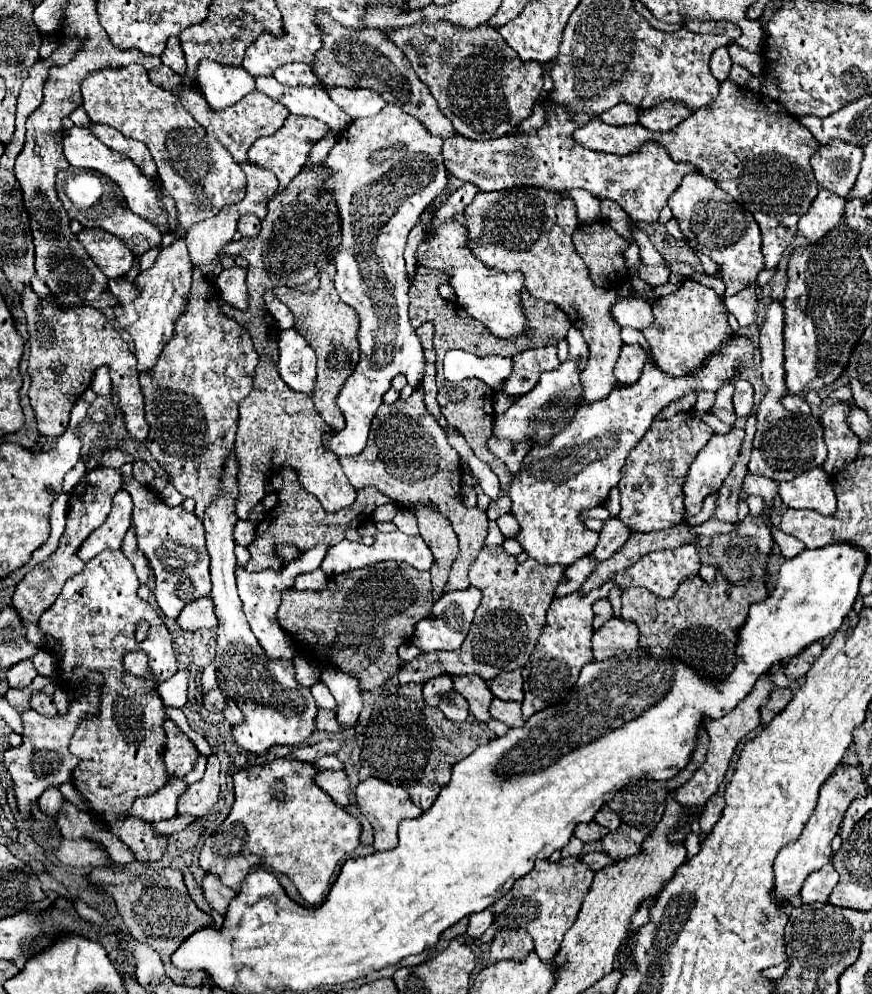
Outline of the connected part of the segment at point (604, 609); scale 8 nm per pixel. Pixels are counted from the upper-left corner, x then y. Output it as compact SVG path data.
M605 599L605 601L597 601L593 605L593 613L595 613L595 619L593 619L593 629L599 629L603 627L611 617L613 617L613 609L611 609L611 603Z

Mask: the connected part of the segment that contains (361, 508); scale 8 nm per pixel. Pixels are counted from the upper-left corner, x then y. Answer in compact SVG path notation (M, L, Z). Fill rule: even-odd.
M279 469L279 477L283 479L283 487L277 491L279 497L279 505L271 511L265 513L265 519L257 525L257 533L255 533L255 541L247 547L251 553L251 561L247 563L247 571L255 573L255 571L265 571L265 569L281 569L281 559L275 555L275 547L279 543L291 543L301 551L311 549L313 545L325 543L325 545L337 545L339 541L345 539L345 531L349 527L363 527L365 523L369 523L371 513L385 503L391 503L383 493L379 493L379 489L375 487L363 487L357 491L357 499L351 507L337 511L337 513L327 513L323 511L321 503L317 501L317 497L313 497L311 493L307 493L295 475L295 469Z

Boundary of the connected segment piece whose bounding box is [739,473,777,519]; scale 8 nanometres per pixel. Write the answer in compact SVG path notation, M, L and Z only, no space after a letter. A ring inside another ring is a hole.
M747 473L743 479L743 485L739 489L739 499L747 499L749 495L759 495L765 501L765 511L767 511L767 519L769 519L769 505L773 501L773 497L777 495L777 483L771 481L769 477L759 477L759 475L751 475Z

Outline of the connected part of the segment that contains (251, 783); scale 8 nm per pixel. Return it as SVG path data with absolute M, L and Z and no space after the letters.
M291 757L279 761L273 759L263 765L253 765L237 771L233 775L235 803L227 819L217 827L213 835L209 835L209 839L205 839L199 855L201 869L205 873L217 875L223 885L237 887L251 871L251 867L261 863L273 871L287 875L309 905L319 905L329 891L331 875L337 863L357 849L361 825L355 817L345 813L343 807L337 807L325 791L317 787L317 783L313 781L315 773L317 769L311 763L291 761Z

